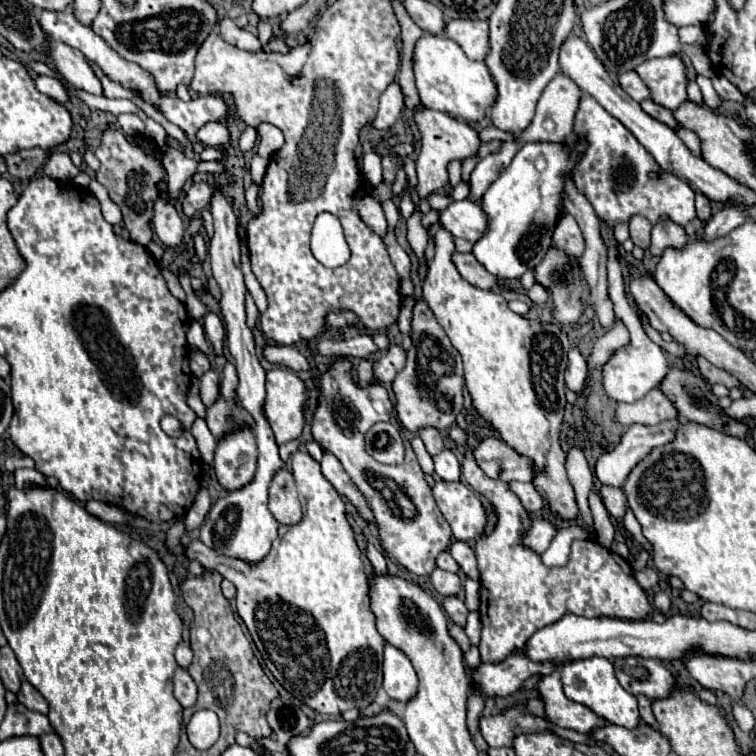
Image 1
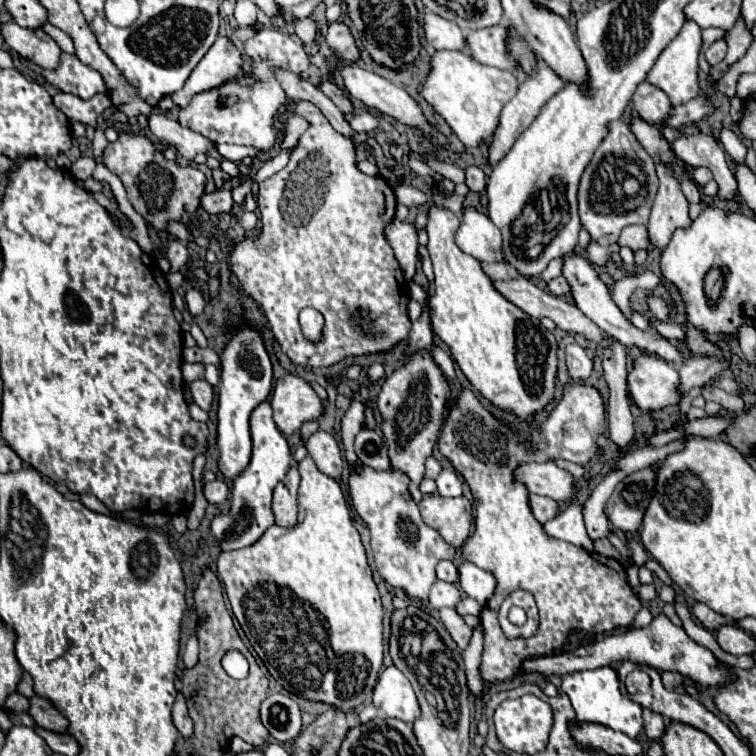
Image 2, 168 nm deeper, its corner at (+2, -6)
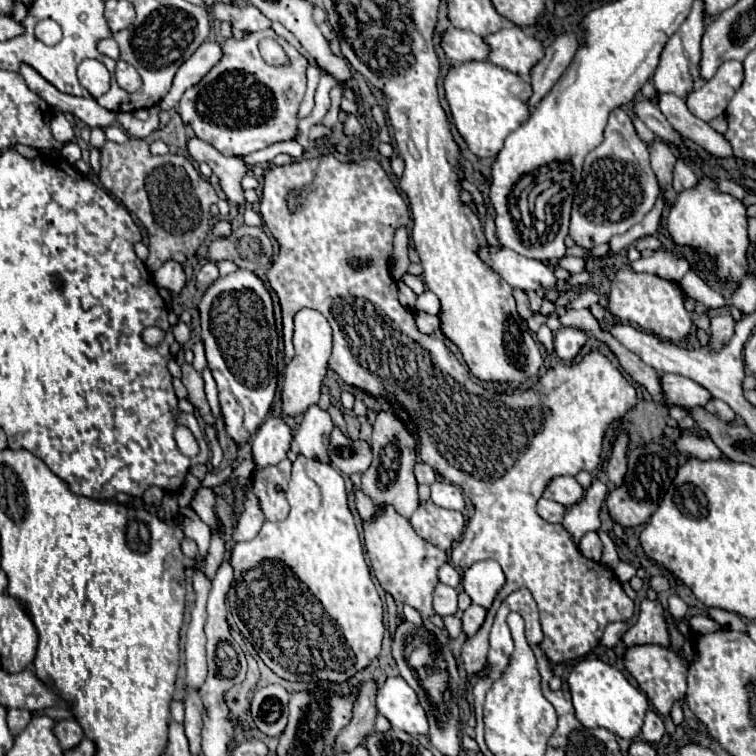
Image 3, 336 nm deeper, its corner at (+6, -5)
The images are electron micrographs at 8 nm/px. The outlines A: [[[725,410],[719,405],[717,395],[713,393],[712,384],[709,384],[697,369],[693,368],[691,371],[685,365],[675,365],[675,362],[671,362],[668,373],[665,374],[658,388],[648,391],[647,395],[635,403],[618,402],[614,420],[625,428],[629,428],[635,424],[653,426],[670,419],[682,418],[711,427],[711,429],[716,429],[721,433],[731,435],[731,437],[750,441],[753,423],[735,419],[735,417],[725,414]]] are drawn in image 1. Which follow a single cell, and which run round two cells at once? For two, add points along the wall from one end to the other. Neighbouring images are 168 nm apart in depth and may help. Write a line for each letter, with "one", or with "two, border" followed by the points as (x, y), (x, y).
A: two, border (658, 387), (670, 401), (678, 417)

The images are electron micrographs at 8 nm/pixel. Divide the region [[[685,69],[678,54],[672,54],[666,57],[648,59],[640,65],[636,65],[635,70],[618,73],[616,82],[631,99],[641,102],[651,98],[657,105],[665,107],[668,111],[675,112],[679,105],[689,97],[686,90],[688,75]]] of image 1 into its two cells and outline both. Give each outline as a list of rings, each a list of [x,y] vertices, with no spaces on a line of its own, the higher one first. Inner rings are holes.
[[[678,54],[648,59],[636,65],[637,75],[650,91],[650,98],[657,105],[675,112],[688,96],[686,74],[683,61]]]
[[[629,70],[618,73],[616,76],[616,82],[618,82],[621,89],[623,89],[631,99],[641,102],[650,98],[650,91],[648,90],[648,87],[645,86],[645,83],[643,83],[636,71]]]

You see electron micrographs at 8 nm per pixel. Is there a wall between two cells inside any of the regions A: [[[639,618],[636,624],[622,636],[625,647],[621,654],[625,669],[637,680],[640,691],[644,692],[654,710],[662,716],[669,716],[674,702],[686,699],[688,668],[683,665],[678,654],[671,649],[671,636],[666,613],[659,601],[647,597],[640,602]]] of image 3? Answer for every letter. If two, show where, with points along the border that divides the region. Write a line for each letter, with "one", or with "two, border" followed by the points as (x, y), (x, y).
A: two, border (625, 649), (633, 645), (648, 643), (670, 649)

